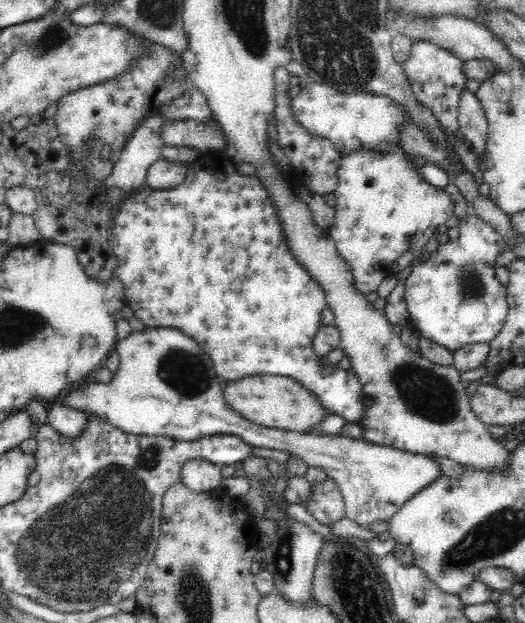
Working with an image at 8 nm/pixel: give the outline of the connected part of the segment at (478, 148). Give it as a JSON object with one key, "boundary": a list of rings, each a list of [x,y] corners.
{"boundary":[[[463,90],[459,100],[459,131],[471,141],[472,150],[477,156],[486,154],[488,121],[475,92]]]}

